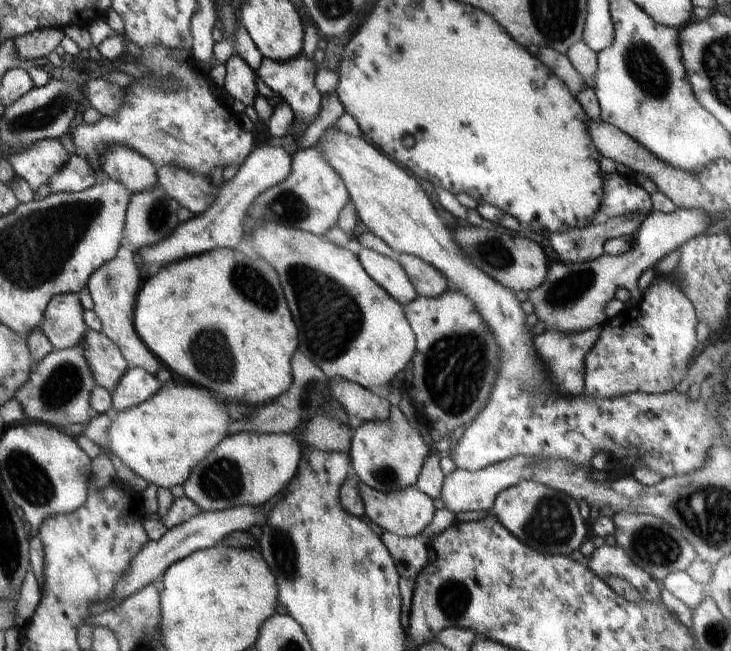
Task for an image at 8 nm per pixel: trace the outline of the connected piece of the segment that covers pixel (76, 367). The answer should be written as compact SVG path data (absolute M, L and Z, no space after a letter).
M80 342L71 349L56 349L32 366L28 380L14 393L14 398L20 403L28 421L52 426L70 426L71 424L86 424L90 420L93 413L90 397L96 381L85 361L82 345L83 342Z

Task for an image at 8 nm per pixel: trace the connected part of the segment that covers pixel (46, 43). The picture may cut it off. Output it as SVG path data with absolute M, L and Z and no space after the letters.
M46 27L30 31L28 34L17 36L13 40L15 53L20 60L36 60L42 56L48 56L55 51L65 37L63 29Z

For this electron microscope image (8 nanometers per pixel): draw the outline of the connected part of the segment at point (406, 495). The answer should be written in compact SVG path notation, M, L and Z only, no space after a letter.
M359 482L358 490L365 506L365 515L380 528L399 537L418 537L430 524L436 512L433 500L416 486L393 493L383 493Z

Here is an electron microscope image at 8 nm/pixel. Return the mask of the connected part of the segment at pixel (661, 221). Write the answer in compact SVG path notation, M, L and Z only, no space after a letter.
M677 209L673 213L652 210L634 232L628 254L613 257L604 253L602 258L584 264L550 262L544 282L529 290L522 298L534 306L534 314L538 322L544 324L544 332L572 334L602 326L607 320L604 307L610 299L615 298L617 288L624 287L631 294L625 303L626 308L636 307L643 295L638 289L638 278L642 273L654 268L664 256L681 247L688 239L702 235L712 221L712 217L701 210Z

